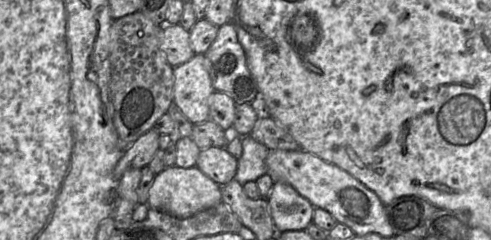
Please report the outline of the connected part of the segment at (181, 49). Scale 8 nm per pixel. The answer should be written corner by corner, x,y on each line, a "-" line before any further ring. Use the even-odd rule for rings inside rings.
180,24
162,27
161,51
172,67
186,63
195,55
190,45
189,32

